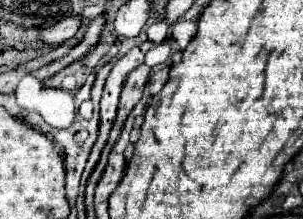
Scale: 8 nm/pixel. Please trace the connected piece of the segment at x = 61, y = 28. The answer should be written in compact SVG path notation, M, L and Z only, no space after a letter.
M70 17L70 19L64 19L64 21L52 25L52 27L44 27L40 31L40 39L46 45L60 45L60 43L68 41L70 37L74 37L78 27L80 27L80 19L78 17Z

